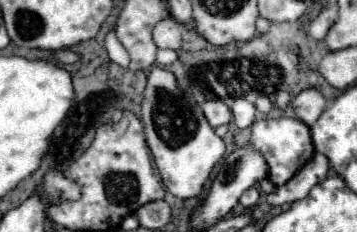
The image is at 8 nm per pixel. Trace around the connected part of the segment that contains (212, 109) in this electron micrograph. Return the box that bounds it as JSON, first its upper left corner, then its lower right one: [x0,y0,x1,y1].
[202,99,232,127]

